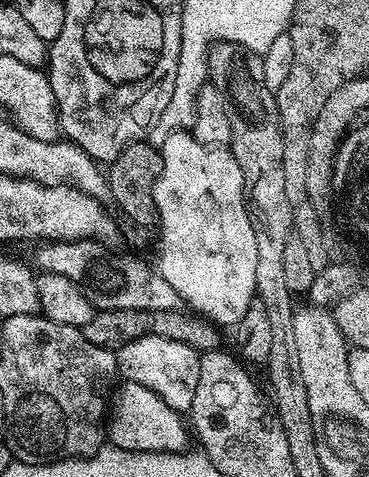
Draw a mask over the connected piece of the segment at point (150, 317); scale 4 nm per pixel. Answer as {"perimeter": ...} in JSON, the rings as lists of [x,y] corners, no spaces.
{"perimeter":[[[182,308],[172,310],[118,310],[97,311],[93,313],[91,322],[82,329],[84,336],[96,346],[116,351],[126,342],[136,341],[140,337],[154,336],[170,338],[171,341],[182,342],[197,352],[219,351],[222,347],[221,329],[212,321],[199,313]]]}

